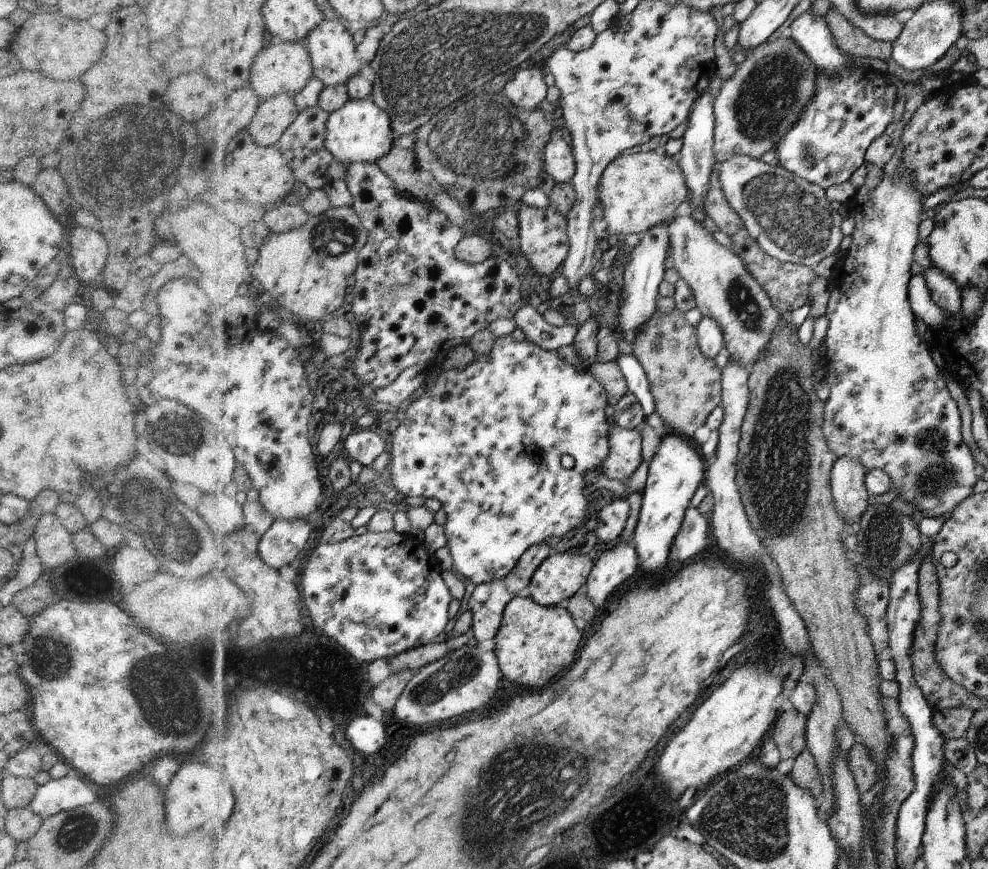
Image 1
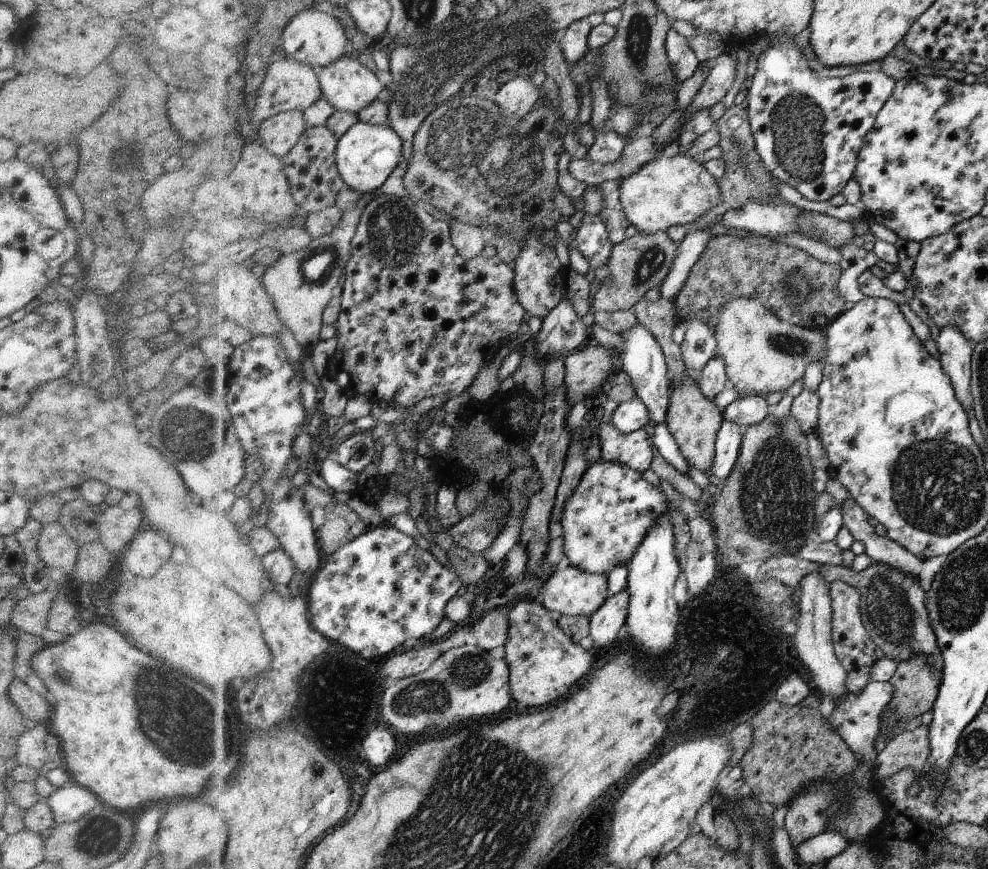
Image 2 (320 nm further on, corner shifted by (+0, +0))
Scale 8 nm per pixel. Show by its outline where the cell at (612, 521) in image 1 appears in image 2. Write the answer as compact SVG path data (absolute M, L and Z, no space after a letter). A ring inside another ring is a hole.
M601 459L600 462L595 462L587 467L580 480L577 482L572 496L570 496L570 498L564 503L563 513L559 520L562 525L563 552L566 555L566 558L568 558L569 564L573 567L578 567L580 570L589 573L609 576L609 572L614 567L617 567L618 565L627 566L627 564L633 560L633 556L636 554L638 546L640 546L641 542L645 540L646 535L653 529L653 526L657 525L657 520L662 518L663 515L666 515L669 511L670 503L666 500L666 494L662 491L660 486L649 483L641 473L630 468L628 465Z

